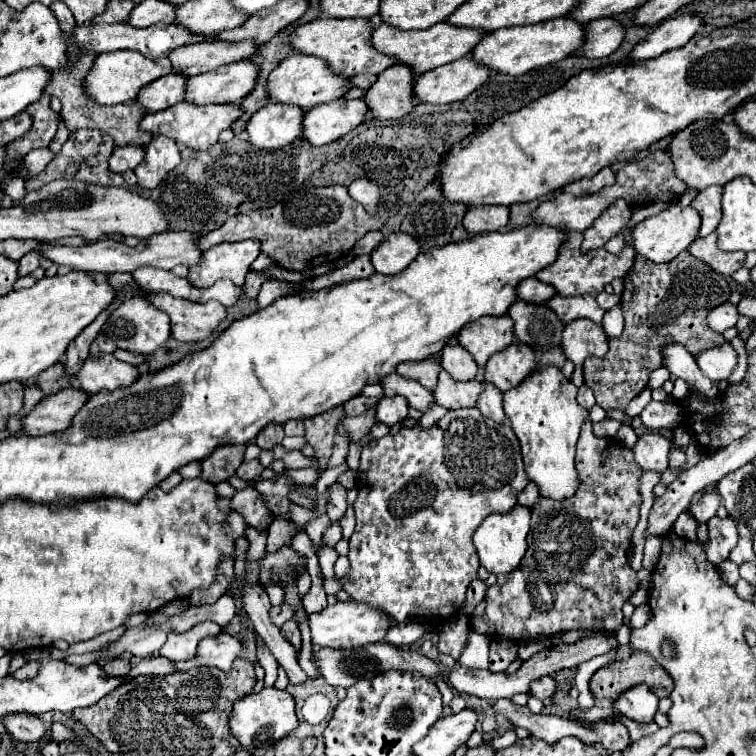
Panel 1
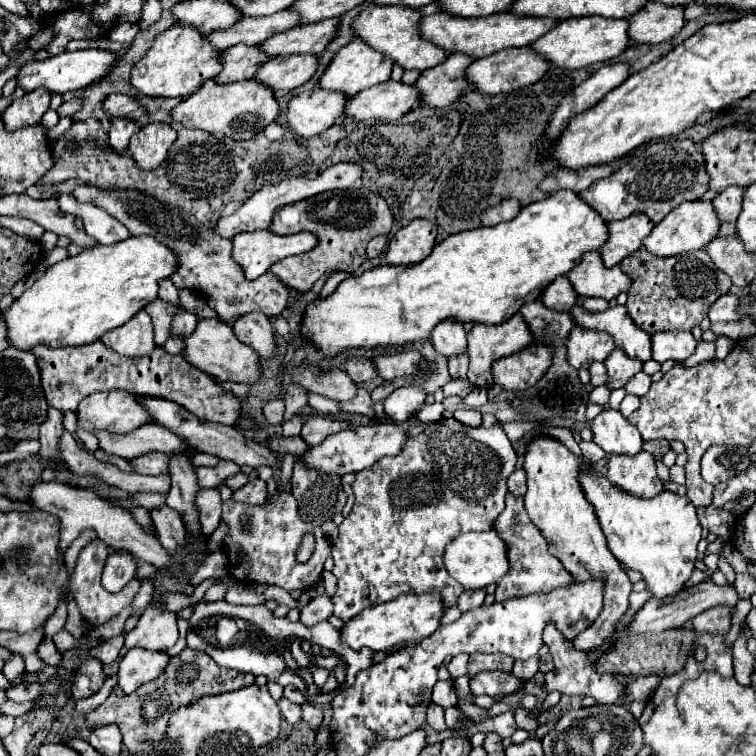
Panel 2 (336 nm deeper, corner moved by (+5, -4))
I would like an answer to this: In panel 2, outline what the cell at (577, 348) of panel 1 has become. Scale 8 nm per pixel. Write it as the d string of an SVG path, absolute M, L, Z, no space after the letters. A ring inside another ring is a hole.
M575 326L567 340L567 362L577 370L589 368L593 362L603 362L613 348L615 342L609 334Z

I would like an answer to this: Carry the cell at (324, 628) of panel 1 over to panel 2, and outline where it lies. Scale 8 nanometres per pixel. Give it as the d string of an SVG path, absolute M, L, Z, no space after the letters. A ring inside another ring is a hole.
M407 594L407 596L399 596L399 598L385 602L385 604L369 606L361 614L357 614L355 618L347 620L341 628L341 638L353 650L371 648L375 652L389 650L389 648L403 644L403 642L417 644L439 628L441 614L443 614L443 604L437 594L419 594L419 596Z

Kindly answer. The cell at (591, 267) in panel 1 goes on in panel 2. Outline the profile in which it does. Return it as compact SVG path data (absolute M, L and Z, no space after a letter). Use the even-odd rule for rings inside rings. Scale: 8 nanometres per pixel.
M597 250L587 252L581 262L569 270L567 280L571 282L573 290L587 298L587 296L597 296L611 300L619 292L627 292L631 286L631 280L621 272L619 266L605 268L601 262L601 254Z

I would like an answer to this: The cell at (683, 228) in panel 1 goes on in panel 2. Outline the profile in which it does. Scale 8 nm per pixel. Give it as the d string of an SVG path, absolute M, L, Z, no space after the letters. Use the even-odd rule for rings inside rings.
M703 200L685 202L677 206L675 210L671 210L667 218L663 218L659 224L653 226L651 234L643 240L643 248L647 248L651 254L659 258L667 258L667 256L675 256L681 252L705 248L717 236L717 232L719 232L719 218L711 202L703 202Z

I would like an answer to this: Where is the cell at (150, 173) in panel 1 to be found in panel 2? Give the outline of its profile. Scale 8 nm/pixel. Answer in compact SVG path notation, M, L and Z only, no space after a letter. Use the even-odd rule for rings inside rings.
M147 124L129 142L129 152L133 160L143 170L155 170L167 156L177 134L167 124Z

